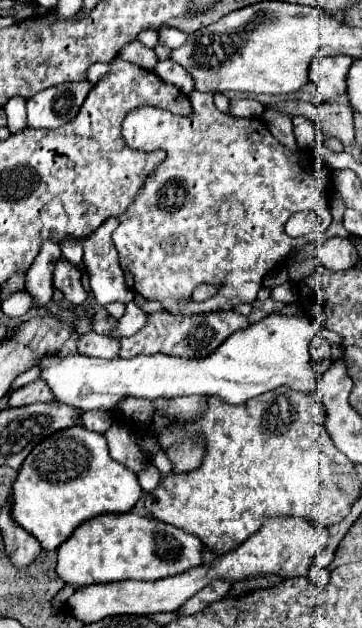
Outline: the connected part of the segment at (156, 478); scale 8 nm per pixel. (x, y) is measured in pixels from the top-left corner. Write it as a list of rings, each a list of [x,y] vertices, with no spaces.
[[[149,463],[147,469],[143,469],[141,473],[137,473],[137,479],[139,479],[139,485],[143,487],[143,491],[149,493],[149,491],[153,491],[159,485],[161,473],[159,473],[159,469],[153,463]]]

